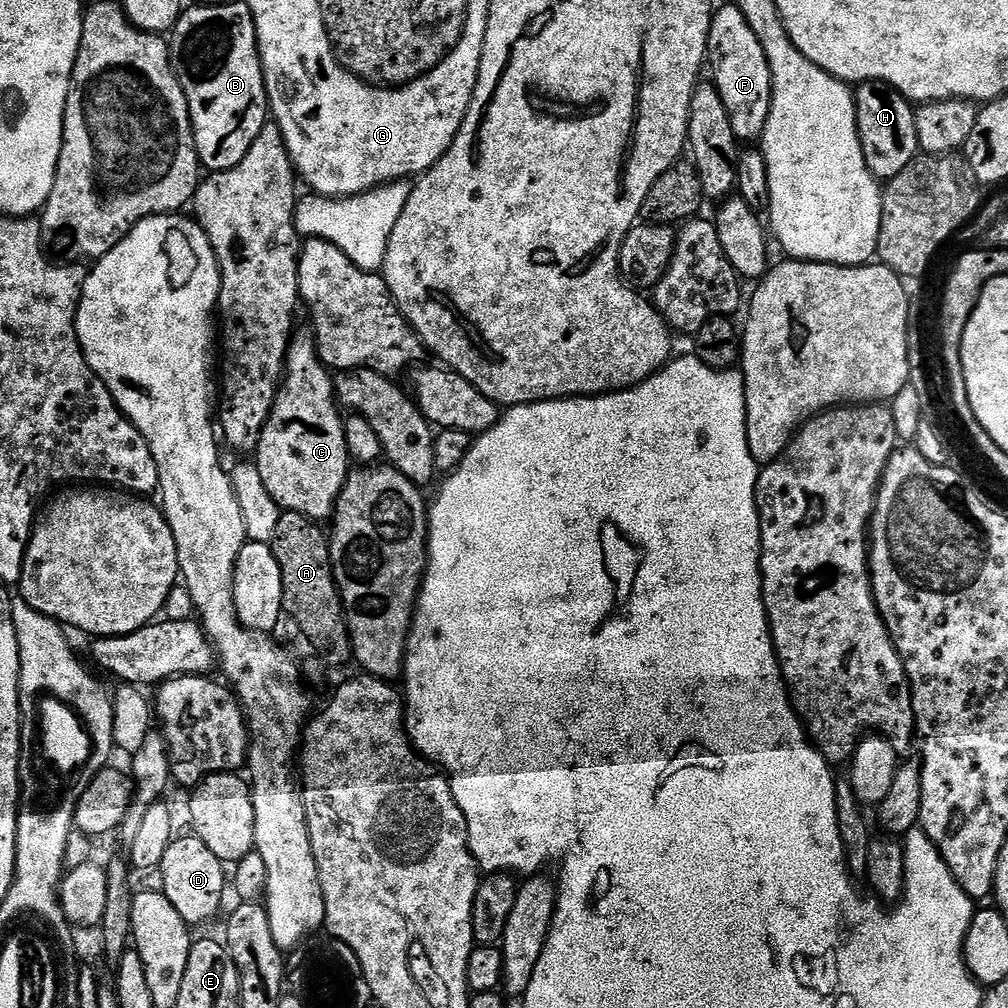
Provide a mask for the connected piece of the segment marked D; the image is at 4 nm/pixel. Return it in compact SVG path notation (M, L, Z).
M187 834L173 839L172 845L166 850L158 869L160 875L159 887L174 910L182 914L182 918L189 926L204 924L212 920L220 912L220 903L224 900L224 861L214 858L214 853L206 847L194 834Z

